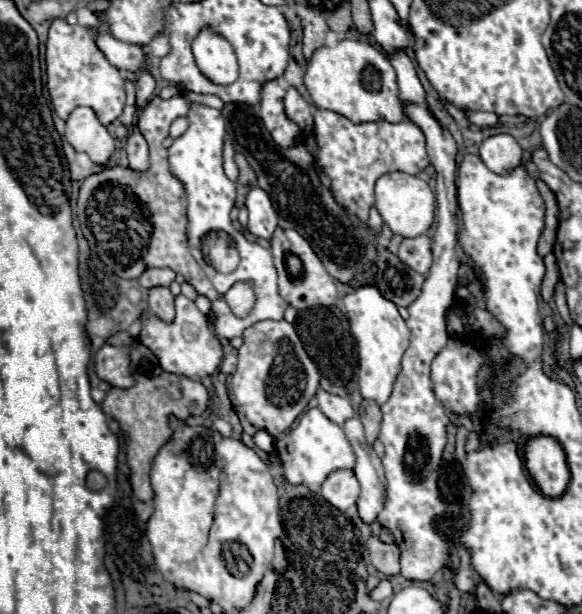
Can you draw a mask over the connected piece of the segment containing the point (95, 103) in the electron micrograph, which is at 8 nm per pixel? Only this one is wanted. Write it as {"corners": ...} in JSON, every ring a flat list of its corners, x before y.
{"corners":[[66,20,52,22,46,42,46,74,46,86,52,106,62,120,66,120,78,106,92,108,104,126,108,126,122,114,126,100,124,80,120,78,120,72,100,52,94,34,88,28,80,24,72,26]]}

